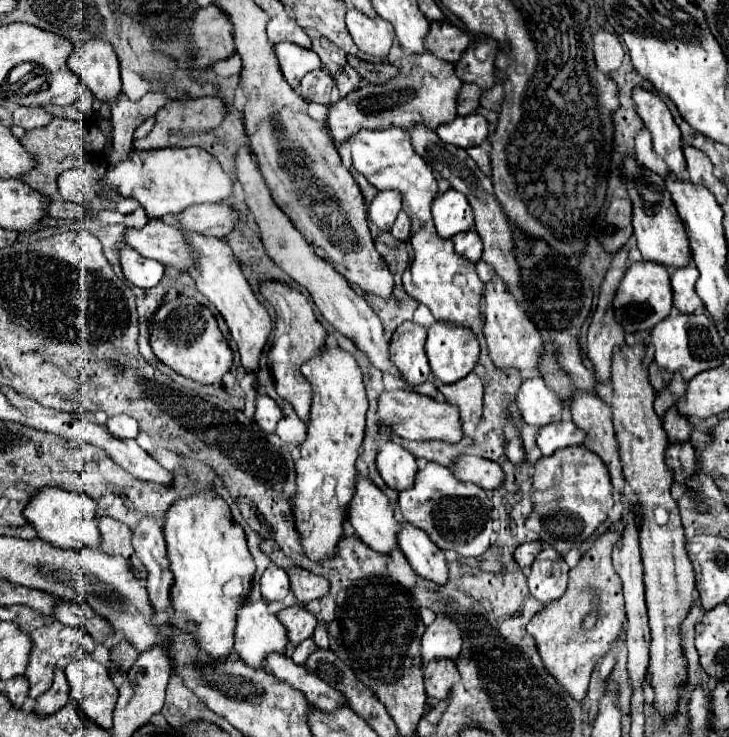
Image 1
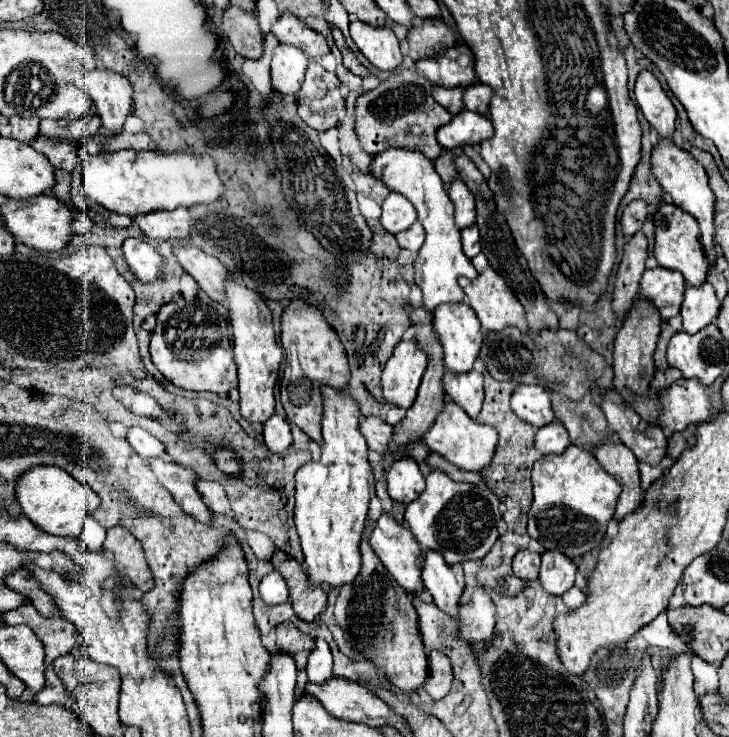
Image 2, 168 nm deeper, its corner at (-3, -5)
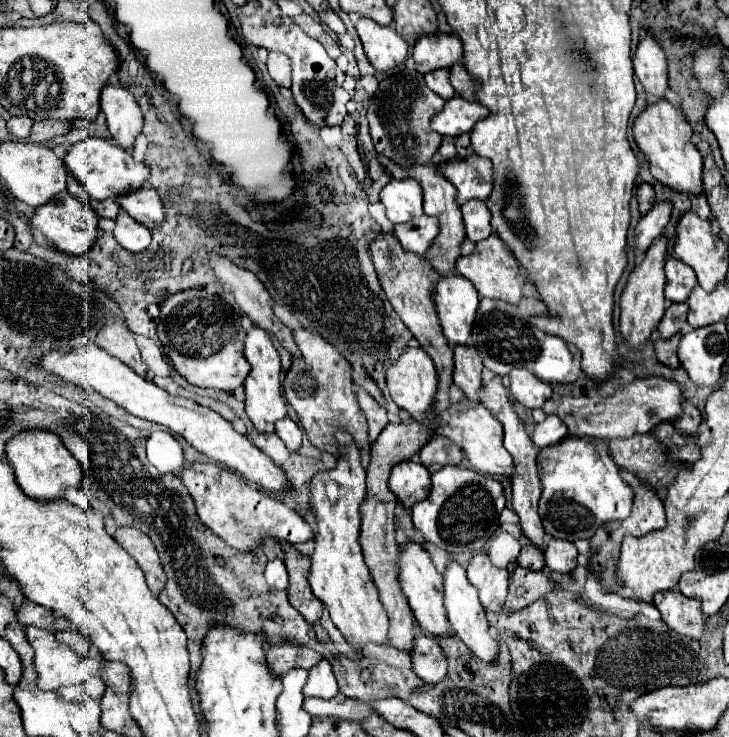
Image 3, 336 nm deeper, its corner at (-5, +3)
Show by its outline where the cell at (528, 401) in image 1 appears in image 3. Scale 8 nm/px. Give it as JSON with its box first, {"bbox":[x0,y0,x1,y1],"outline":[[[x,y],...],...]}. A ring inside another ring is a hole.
{"bbox":[509,368,553,408],"outline":[[[525,368],[509,374],[509,386],[513,398],[527,408],[541,408],[553,392],[549,382],[539,380],[535,374],[531,374]]]}

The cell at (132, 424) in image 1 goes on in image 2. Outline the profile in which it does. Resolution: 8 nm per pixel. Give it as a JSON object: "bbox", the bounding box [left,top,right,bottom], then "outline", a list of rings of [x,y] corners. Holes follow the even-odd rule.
{"bbox":[127,426,165,458],"outline":[[[131,426],[127,430],[127,442],[135,448],[135,452],[141,458],[157,458],[165,450],[163,444],[153,434],[149,434],[145,428],[141,428],[141,426]]]}

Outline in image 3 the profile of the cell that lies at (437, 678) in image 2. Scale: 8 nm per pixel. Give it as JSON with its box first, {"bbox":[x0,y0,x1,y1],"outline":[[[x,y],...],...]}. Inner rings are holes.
{"bbox":[411,636,447,684],"outline":[[[415,636],[411,648],[411,660],[413,660],[413,670],[427,684],[437,684],[437,680],[445,678],[447,660],[435,638]]]}

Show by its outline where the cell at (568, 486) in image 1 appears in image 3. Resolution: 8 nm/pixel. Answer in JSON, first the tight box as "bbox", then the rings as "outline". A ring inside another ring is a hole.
{"bbox":[533,416,633,542],"outline":[[[547,416],[541,424],[535,424],[533,442],[543,448],[537,456],[543,482],[539,512],[549,536],[575,542],[577,538],[591,538],[605,522],[625,520],[631,512],[633,490],[621,480],[619,466],[613,462],[605,440],[565,436],[567,428],[557,416]]]}

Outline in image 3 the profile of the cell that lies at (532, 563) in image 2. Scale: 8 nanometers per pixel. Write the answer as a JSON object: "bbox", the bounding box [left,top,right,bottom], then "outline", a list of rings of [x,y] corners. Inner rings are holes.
{"bbox":[517,544,545,570],"outline":[[[527,544],[527,546],[521,548],[521,552],[517,556],[517,562],[519,562],[519,566],[529,568],[529,570],[541,570],[545,566],[543,554],[537,548],[533,548],[533,544]]]}

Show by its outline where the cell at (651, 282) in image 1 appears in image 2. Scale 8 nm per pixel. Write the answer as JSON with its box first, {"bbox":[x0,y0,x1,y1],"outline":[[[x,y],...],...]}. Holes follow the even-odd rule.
{"bbox":[639,266,685,322],"outline":[[[657,266],[645,270],[641,278],[639,300],[651,302],[659,310],[661,320],[667,322],[669,318],[679,314],[683,302],[683,288],[685,288],[685,280],[681,272]]]}

